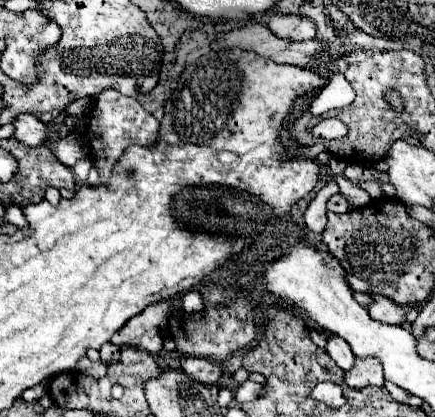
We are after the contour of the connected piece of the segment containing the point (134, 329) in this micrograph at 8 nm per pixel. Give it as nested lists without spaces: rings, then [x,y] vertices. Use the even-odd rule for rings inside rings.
[[[170,299],[166,301],[158,301],[148,305],[148,309],[144,309],[142,313],[134,315],[122,329],[116,331],[116,335],[112,335],[110,343],[112,345],[134,345],[140,347],[148,353],[156,353],[162,349],[162,337],[160,337],[160,323],[166,319],[168,311],[170,311]]]

